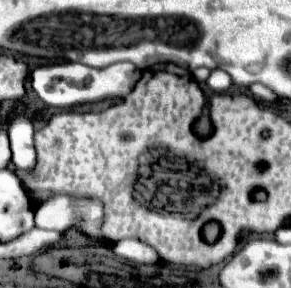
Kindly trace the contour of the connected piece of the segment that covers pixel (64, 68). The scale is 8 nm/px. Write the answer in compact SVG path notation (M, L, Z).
M62 62L62 64L38 66L32 72L34 92L40 96L40 100L44 100L48 106L54 108L70 108L76 104L98 102L104 98L124 98L126 94L132 92L138 80L140 72L130 62L116 62L106 68L90 68L78 62Z

